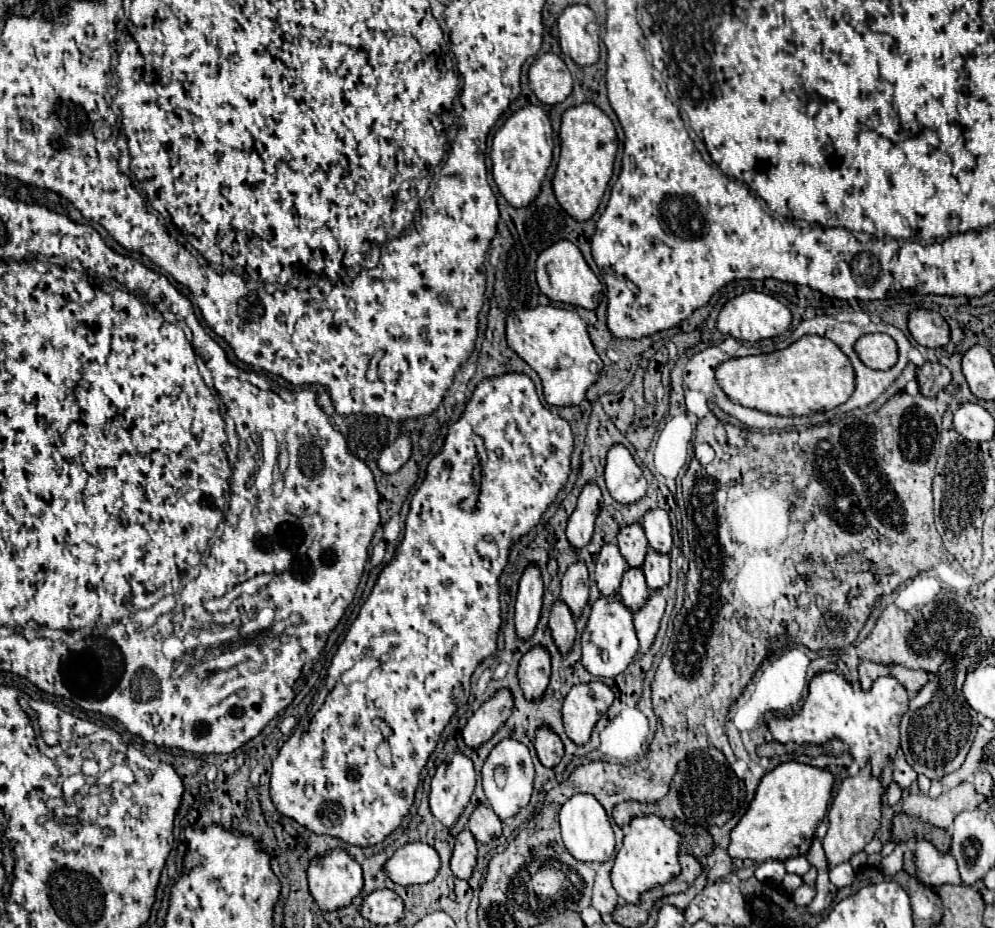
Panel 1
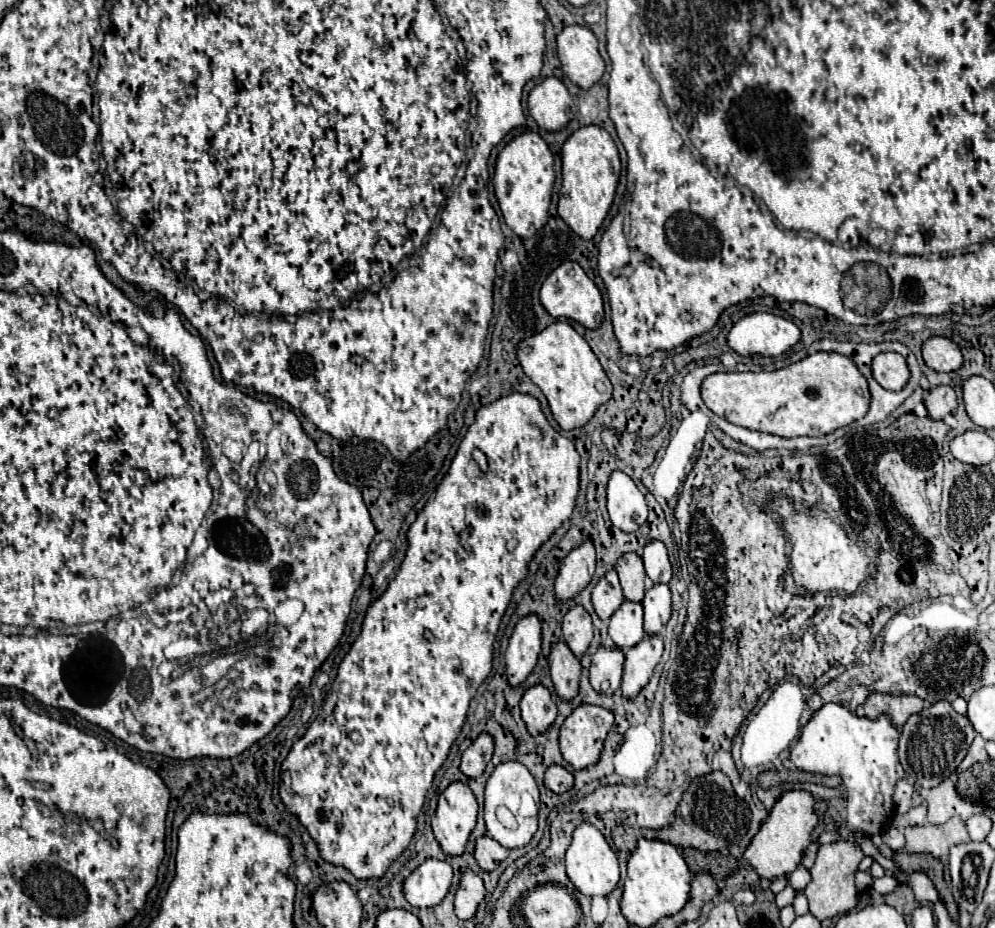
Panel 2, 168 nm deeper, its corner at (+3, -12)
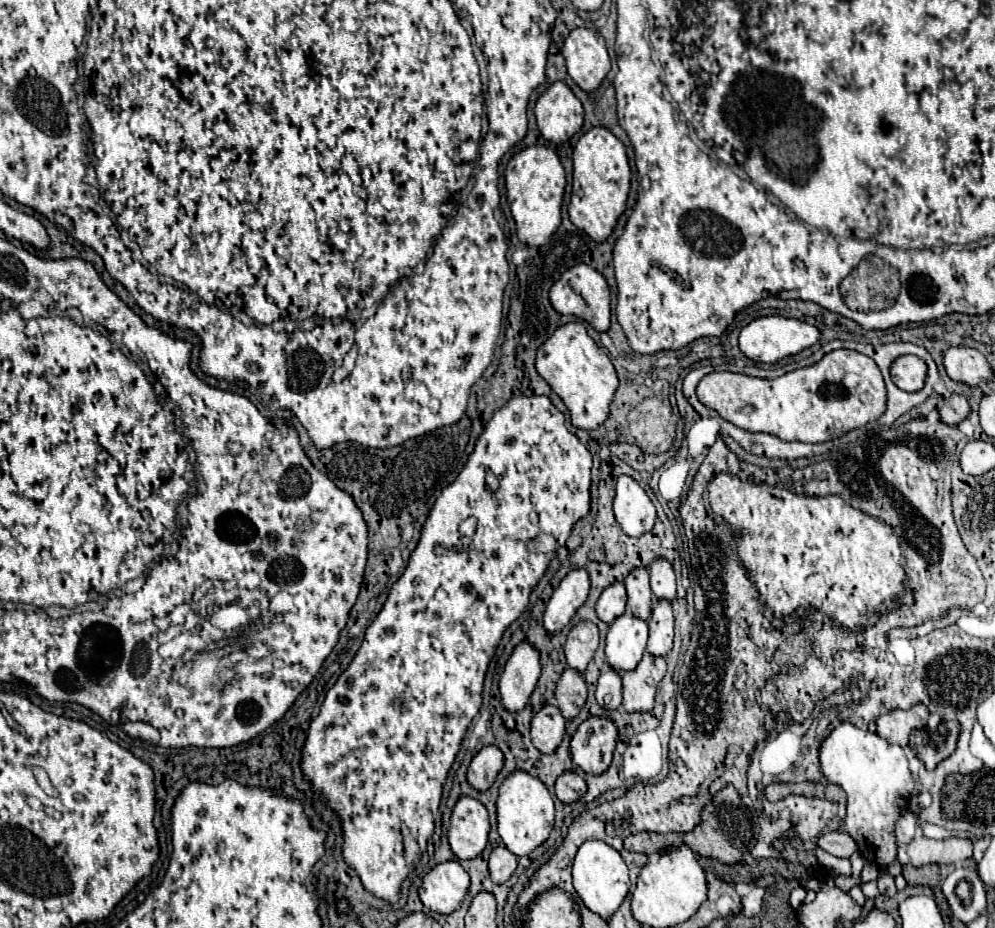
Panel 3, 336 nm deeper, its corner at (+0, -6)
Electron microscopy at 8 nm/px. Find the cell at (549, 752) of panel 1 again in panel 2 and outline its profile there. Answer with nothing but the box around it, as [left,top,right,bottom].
[544,765,574,793]

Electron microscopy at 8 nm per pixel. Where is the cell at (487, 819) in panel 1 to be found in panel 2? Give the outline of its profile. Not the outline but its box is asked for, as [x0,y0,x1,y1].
[474,835,508,871]

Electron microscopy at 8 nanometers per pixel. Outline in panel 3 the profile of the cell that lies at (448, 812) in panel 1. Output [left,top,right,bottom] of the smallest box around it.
[449,797,489,859]

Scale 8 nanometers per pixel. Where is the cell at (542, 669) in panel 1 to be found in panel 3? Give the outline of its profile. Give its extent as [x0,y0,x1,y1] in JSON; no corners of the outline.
[531,705,565,753]

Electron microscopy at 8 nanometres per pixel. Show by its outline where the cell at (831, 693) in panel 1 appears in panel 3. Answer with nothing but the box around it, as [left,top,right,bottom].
[819,723,915,869]

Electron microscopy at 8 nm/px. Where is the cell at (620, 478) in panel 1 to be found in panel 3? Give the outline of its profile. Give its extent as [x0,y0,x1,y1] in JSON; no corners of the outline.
[613,475,657,537]

